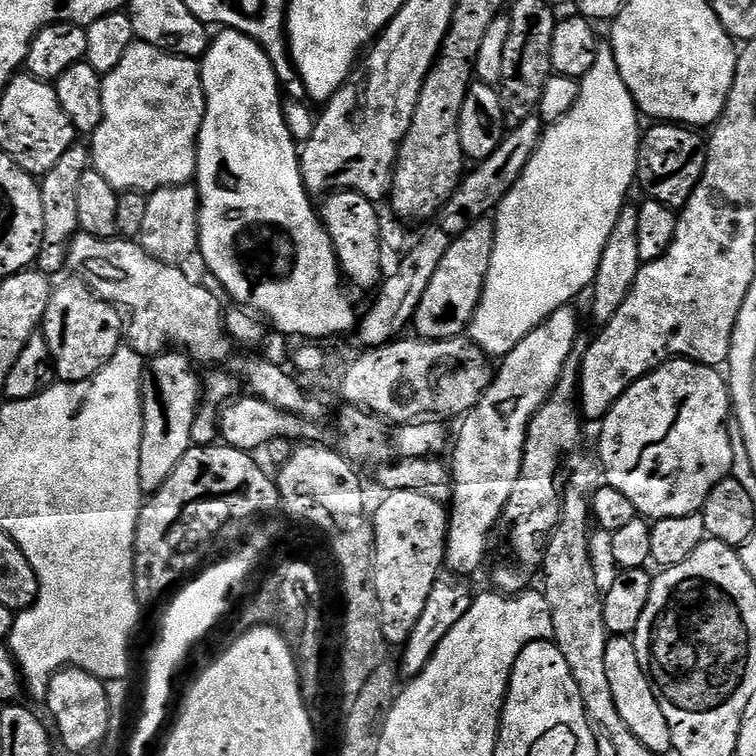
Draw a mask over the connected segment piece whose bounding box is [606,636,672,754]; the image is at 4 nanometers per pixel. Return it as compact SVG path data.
M612 636L606 646L606 675L610 681L610 690L614 693L614 706L618 706L618 714L622 714L622 722L654 754L672 752L670 726L666 726L666 714L662 714L660 699L656 696L656 689L652 677L642 670L642 662L638 662L638 650L634 646L632 636Z

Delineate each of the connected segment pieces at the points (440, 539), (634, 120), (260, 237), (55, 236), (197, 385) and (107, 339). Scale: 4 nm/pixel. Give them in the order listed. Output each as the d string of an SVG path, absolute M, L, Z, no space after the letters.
M414 490L388 492L385 497L376 508L376 517L370 521L376 533L376 543L372 553L372 581L380 603L382 634L389 645L402 646L410 638L410 630L414 630L418 618L422 618L422 610L426 610L426 598L430 598L430 590L436 588L436 582L445 567L444 549L448 543L450 512L441 501Z
M597 47L594 66L590 66L590 70L580 80L578 102L574 102L574 106L570 110L570 114L566 114L566 118L545 127L544 135L540 137L540 145L534 150L526 170L518 178L518 182L514 182L510 194L506 194L506 198L494 213L496 241L494 242L494 254L490 258L490 274L486 276L482 298L478 302L478 310L470 325L472 343L477 344L489 357L503 358L508 356L510 350L514 350L514 346L518 346L518 342L522 342L522 338L526 338L526 334L530 334L530 330L534 330L542 321L547 320L550 314L554 314L554 310L569 307L573 303L572 299L579 292L587 293L591 289L593 282L596 281L598 266L602 262L602 252L606 250L606 244L610 242L610 236L614 234L620 211L629 203L628 191L631 190L632 184L634 188L637 183L636 167L640 161L640 142L642 139L640 120L642 121L641 113L637 109L630 90L626 90L626 82L622 82L622 74L618 74L618 62L614 62L611 47Z
M220 30L217 33L217 36L215 33L211 37L208 50L199 61L200 77L202 78L204 97L206 98L204 121L200 127L200 138L196 141L196 174L194 177L194 187L200 193L199 259L204 259L204 264L212 271L213 278L228 291L229 298L236 303L233 305L263 318L269 325L272 323L278 331L285 332L288 336L308 336L304 338L311 338L313 341L320 342L323 336L340 336L343 332L348 331L348 333L351 333L358 324L358 311L356 312L351 298L344 293L344 288L340 285L342 273L340 262L336 259L336 251L332 245L332 240L328 237L327 227L322 223L317 209L316 212L312 209L313 197L304 187L304 179L300 173L298 144L292 141L292 132L288 129L287 118L284 117L284 104L280 101L282 85L276 79L276 71L272 65L272 60L264 53L264 47L258 42L254 42L254 38L250 38L246 34L231 30Z
M77 142L73 148L66 150L62 158L39 181L42 194L42 222L44 223L44 241L40 243L38 257L39 271L45 274L65 271L68 263L68 245L80 232L78 220L78 182L82 182L82 174L90 170L90 152L83 143Z
M165 350L151 357L144 382L142 450L138 454L141 493L154 494L163 488L178 470L178 462L194 447L192 431L196 413L202 407L202 380L196 377L195 370L193 361L180 350Z
M83 279L80 280L64 280L53 287L42 325L55 375L64 382L89 380L98 374L98 370L102 370L102 366L106 366L106 362L110 362L122 347L122 337L126 332L121 309L100 299Z

